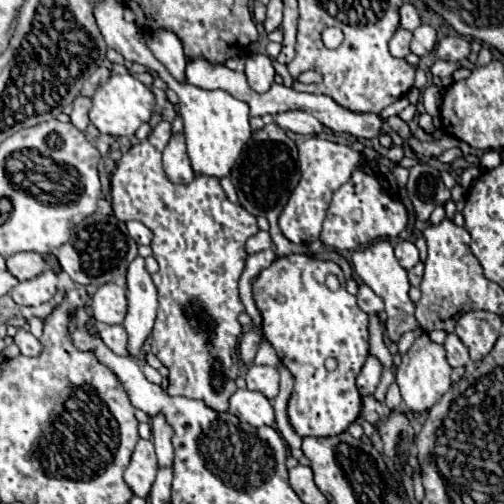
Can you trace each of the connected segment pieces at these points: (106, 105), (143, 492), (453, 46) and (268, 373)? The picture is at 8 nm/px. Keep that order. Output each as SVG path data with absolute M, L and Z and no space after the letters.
M112 75L104 85L100 85L92 97L92 109L90 109L90 121L96 125L100 133L108 133L114 137L130 137L138 131L138 127L146 121L150 121L154 111L154 95L152 91L134 79L132 75Z
M140 439L132 453L130 465L124 471L124 481L132 489L134 495L146 497L156 479L156 471L158 471L158 465L156 465L154 445L152 441Z
M444 37L436 45L436 57L442 61L462 61L470 53L470 43L464 37Z
M250 365L246 373L248 389L260 391L266 399L274 399L278 395L278 371L266 365Z

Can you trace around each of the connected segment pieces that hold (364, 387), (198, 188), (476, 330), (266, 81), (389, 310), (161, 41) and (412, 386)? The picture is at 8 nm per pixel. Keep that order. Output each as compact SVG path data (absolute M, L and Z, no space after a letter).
M368 357L368 361L364 363L360 375L356 377L356 387L360 391L360 395L372 395L380 383L380 375L382 375L382 365L376 357Z
M160 121L152 133L140 141L138 145L132 145L128 153L122 155L116 171L112 173L112 179L110 179L110 185L112 185L112 209L114 209L114 215L120 219L120 221L142 221L148 229L154 231L154 241L152 241L152 251L154 251L154 257L160 265L158 273L152 275L152 281L158 289L158 317L156 317L156 327L152 331L152 353L168 367L170 375L168 375L168 395L182 395L182 397L190 397L190 399L204 399L212 409L216 411L226 411L228 409L228 395L232 395L232 391L236 391L236 383L234 379L238 377L238 355L236 355L236 347L238 347L238 339L242 335L242 325L238 323L238 315L244 311L244 305L240 301L240 295L238 295L238 279L244 271L244 265L246 265L246 241L248 237L256 235L258 233L258 225L256 225L256 217L250 215L244 207L240 205L234 205L228 201L226 193L222 191L220 183L216 183L216 179L204 179L204 175L196 175L192 183L188 185L174 185L166 179L164 175L164 169L162 169L162 149L166 147L166 141L170 139L170 123L168 121Z
M470 311L456 323L456 335L468 347L470 359L478 361L492 351L502 331L502 319L488 311Z
M254 53L246 59L246 77L248 77L248 85L256 91L256 93L266 93L270 89L270 85L274 83L274 67L272 67L272 59L268 55L260 55Z
M378 241L378 243L372 243L368 245L366 249L360 249L352 255L352 267L356 271L356 275L378 295L382 297L384 301L384 311L388 315L386 319L386 331L388 331L388 337L398 343L400 337L408 331L414 331L418 327L416 323L416 317L414 317L414 309L416 305L412 303L412 299L408 297L408 277L406 277L406 271L400 267L398 259L394 257L394 249L390 245L390 241Z
M154 31L148 33L146 43L152 55L170 71L170 75L176 81L186 83L186 57L180 39L170 31Z
M422 333L410 347L410 351L402 357L402 363L396 371L396 383L400 385L400 393L404 397L404 405L406 411L410 413L422 413L426 409L432 409L442 395L450 389L452 381L452 367L446 361L446 351L442 345L436 345L430 341L430 337L426 333Z

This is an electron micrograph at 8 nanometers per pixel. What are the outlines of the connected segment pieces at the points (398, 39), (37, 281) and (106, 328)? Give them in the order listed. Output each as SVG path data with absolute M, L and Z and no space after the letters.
M398 29L394 33L394 37L390 39L390 53L394 57L406 57L410 53L408 45L410 45L410 39L412 39L412 33L410 31L404 31L404 29Z
M46 269L44 273L36 275L34 279L18 283L10 291L10 297L18 305L40 305L40 303L46 303L56 293L56 281L58 281L56 273L52 269Z
M100 325L98 331L100 331L102 341L104 341L116 355L122 355L122 357L128 355L128 351L126 351L126 341L128 341L128 337L126 337L126 331L124 331L122 325Z

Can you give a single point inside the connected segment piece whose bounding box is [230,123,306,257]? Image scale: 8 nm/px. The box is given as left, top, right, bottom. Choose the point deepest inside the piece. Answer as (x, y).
(267, 170)

